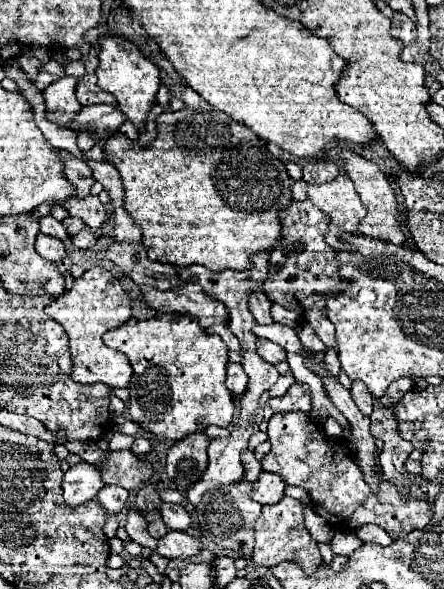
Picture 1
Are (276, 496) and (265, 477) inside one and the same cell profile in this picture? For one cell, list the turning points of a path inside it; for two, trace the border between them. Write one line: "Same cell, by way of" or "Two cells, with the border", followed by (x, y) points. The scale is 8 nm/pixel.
Same cell, by way of (264, 489)

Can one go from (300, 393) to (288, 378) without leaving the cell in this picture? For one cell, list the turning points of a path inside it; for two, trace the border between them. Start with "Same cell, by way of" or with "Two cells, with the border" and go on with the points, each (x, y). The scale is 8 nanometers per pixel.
Two cells, with the border (270, 399), (284, 396), (288, 392), (288, 388), (297, 381)

